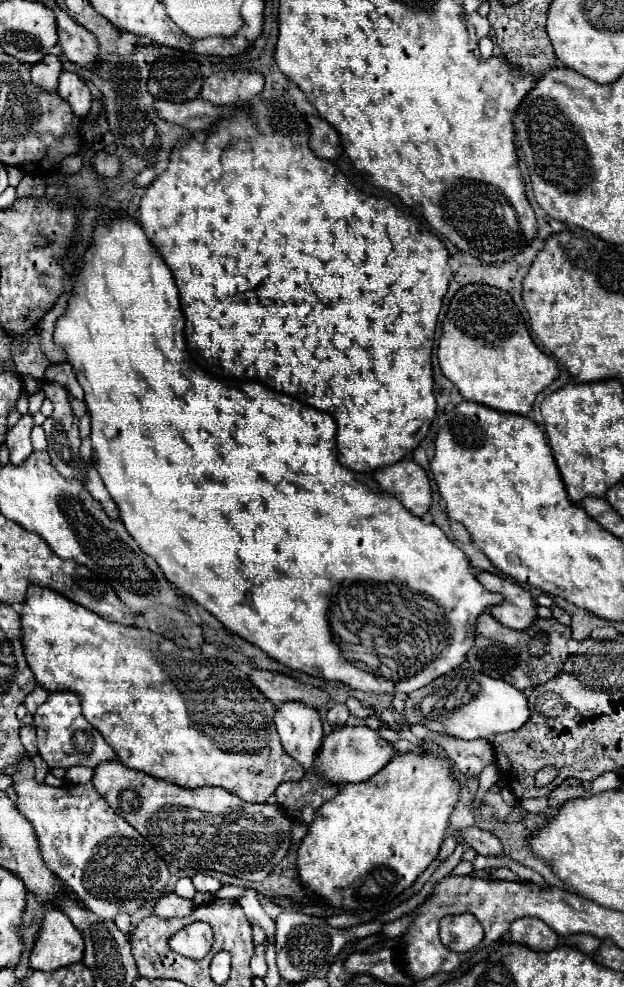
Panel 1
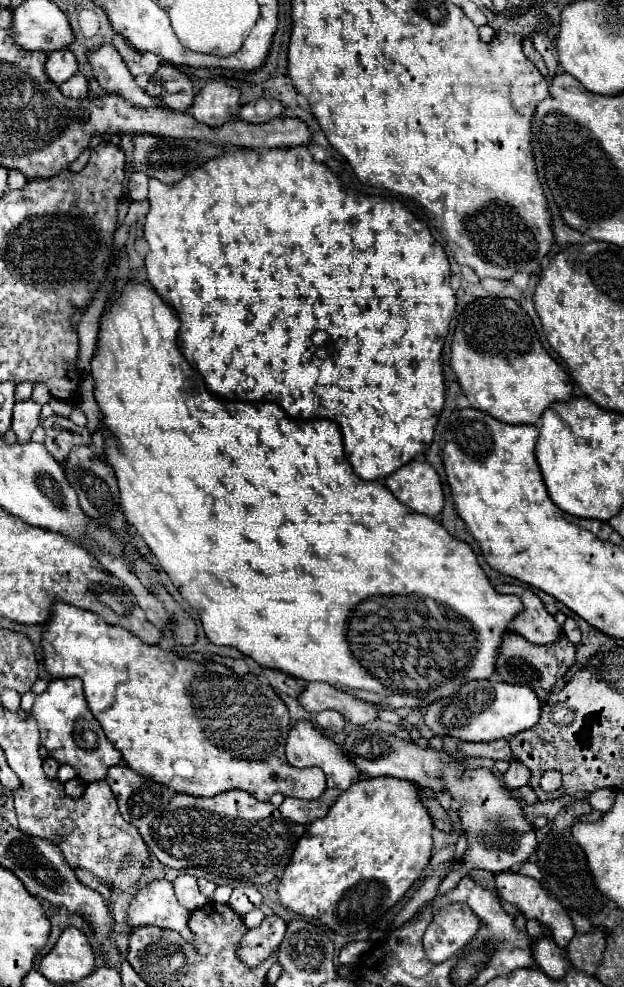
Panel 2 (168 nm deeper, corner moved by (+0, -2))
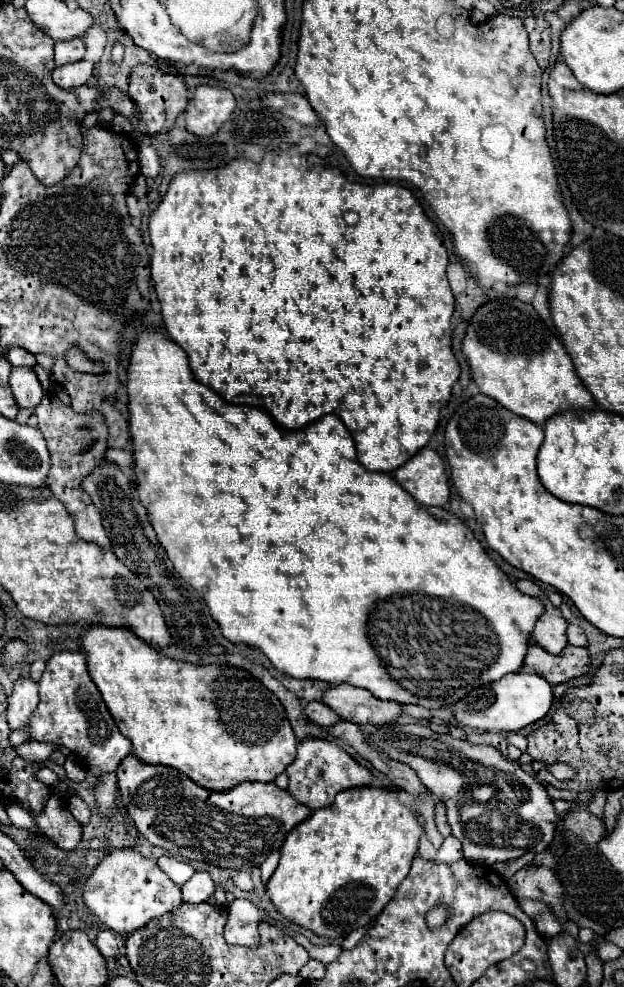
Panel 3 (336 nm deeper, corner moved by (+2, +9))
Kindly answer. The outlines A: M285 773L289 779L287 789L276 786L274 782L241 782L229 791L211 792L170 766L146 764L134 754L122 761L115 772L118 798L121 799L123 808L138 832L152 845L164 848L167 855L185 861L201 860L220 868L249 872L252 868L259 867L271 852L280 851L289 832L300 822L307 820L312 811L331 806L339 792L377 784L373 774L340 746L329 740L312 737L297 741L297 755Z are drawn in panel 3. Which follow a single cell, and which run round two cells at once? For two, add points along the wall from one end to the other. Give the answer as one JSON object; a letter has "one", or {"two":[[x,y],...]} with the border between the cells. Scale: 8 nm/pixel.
{"A":{"two":[[287,788],[294,798],[312,810]]}}

